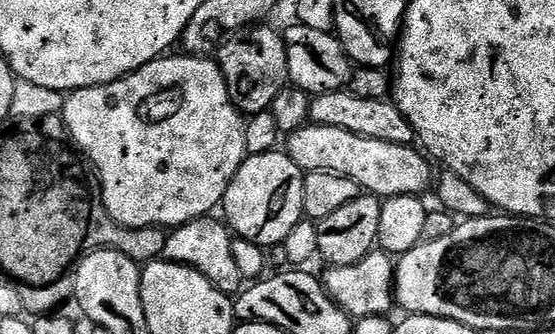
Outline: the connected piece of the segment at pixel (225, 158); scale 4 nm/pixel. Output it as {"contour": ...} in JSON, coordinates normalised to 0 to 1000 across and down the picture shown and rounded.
{"contour":[[[294,165],[285,171],[274,189],[252,201],[241,219],[229,225],[229,231],[218,231],[213,243],[204,243],[193,254],[139,266],[137,275],[121,287],[119,317],[112,323],[108,341],[112,359],[119,365],[119,386],[126,395],[128,425],[153,461],[159,482],[159,467],[162,467],[164,485],[160,482],[160,491],[166,497],[166,506],[166,491],[169,491],[169,506],[177,515],[178,536],[184,539],[184,566],[180,554],[184,617],[195,632],[198,653],[232,686],[258,686],[276,674],[319,680],[341,662],[350,662],[357,650],[384,641],[387,635],[386,623],[391,629],[398,617],[400,599],[407,593],[407,575],[425,524],[425,512],[447,467],[443,431],[440,428],[443,362],[411,284],[411,266],[404,249],[404,231],[391,180],[378,171],[346,171],[341,165],[314,168]]]}

